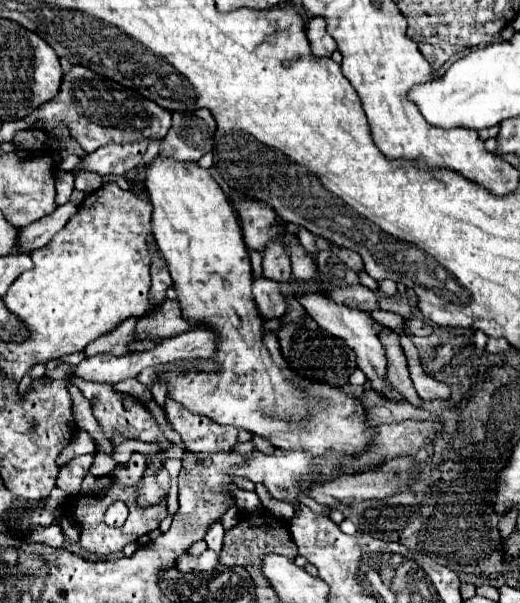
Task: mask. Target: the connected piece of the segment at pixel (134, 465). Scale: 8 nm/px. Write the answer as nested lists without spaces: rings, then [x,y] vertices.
[[[133,453],[130,460],[122,469],[122,473],[113,473],[113,478],[119,481],[125,487],[136,484],[142,477],[146,469],[146,456],[141,453]]]

